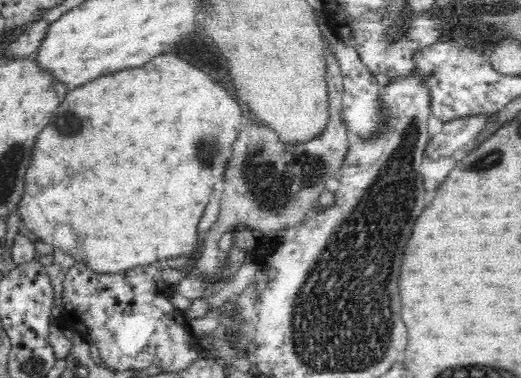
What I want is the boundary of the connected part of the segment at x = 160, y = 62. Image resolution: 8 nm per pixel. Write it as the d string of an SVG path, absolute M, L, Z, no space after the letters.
M158 55L151 59L141 69L117 71L102 75L97 79L73 88L67 93L67 101L55 111L51 123L39 133L31 167L27 171L25 179L25 191L18 203L17 214L21 219L21 227L29 229L39 241L51 244L55 248L62 249L73 256L77 262L84 263L89 269L100 274L121 273L133 269L151 265L160 259L171 257L189 257L202 245L202 235L199 230L199 221L205 213L205 207L209 203L213 185L223 179L223 169L227 167L227 161L231 157L231 145L237 140L241 130L241 109L239 103L219 85L213 81L213 77L205 71L195 69L187 61L175 57L175 55Z

